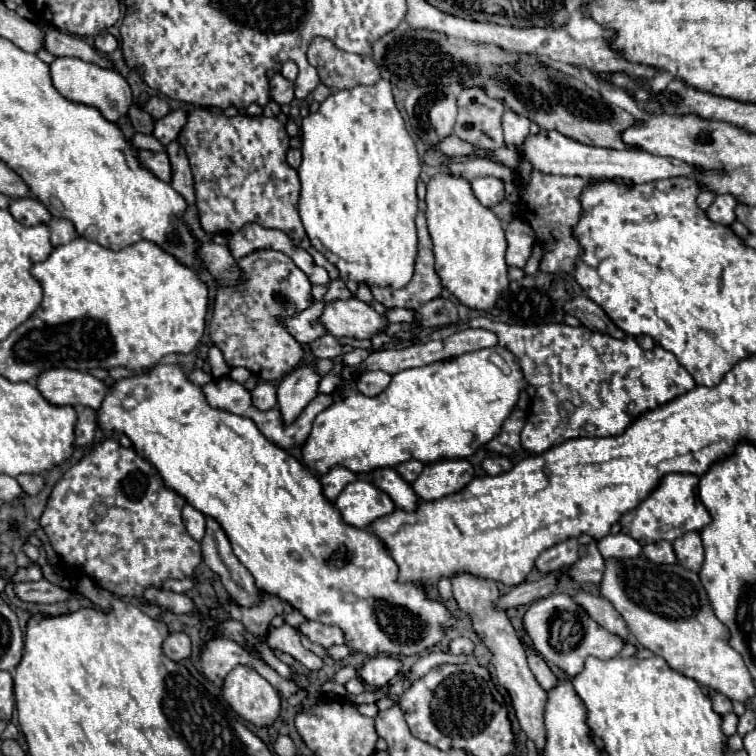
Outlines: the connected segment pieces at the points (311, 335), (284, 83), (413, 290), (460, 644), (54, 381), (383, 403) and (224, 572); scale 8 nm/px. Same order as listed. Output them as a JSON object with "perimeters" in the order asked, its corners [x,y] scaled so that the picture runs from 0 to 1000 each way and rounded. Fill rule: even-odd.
{"perimeters":[[[[415,378],[415,394],[418,399],[389,415],[389,418],[378,418],[378,421],[365,421],[399,458],[405,458],[410,450],[418,450],[421,444],[431,442],[431,434],[426,434],[426,429],[421,429],[421,413],[426,413],[429,407],[429,399],[426,399],[426,392],[431,389],[431,378]]],[[[362,98],[357,103],[357,130],[368,138],[384,138],[389,130],[389,111],[373,98]]],[[[553,280],[550,302],[553,302],[553,339],[550,339],[545,370],[529,384],[521,384],[516,378],[508,378],[508,381],[505,378],[489,378],[495,397],[508,402],[511,407],[553,410],[558,402],[579,394],[585,386],[582,368],[574,357],[571,317],[569,317],[569,310],[563,304],[561,280]]],[[[601,844],[593,854],[593,862],[606,868],[606,865],[624,865],[627,860],[627,852],[619,847],[619,844]]],[[[66,487],[48,500],[48,511],[56,524],[71,537],[116,537],[130,542],[143,513],[135,503],[122,495],[93,489],[93,487]]],[[[651,458],[630,466],[619,466],[611,471],[601,471],[585,479],[574,479],[558,487],[540,487],[524,492],[519,497],[516,511],[495,526],[479,524],[468,505],[455,503],[442,519],[442,534],[423,545],[415,556],[413,571],[402,587],[402,614],[421,627],[434,624],[437,616],[452,614],[466,624],[492,624],[497,619],[521,619],[529,611],[550,606],[558,614],[595,608],[595,606],[619,606],[638,590],[643,590],[664,566],[667,556],[677,548],[688,519],[696,513],[693,495],[688,489],[685,474],[664,458]],[[653,466],[669,479],[669,484],[659,484],[653,476]]],[[[278,683],[272,685],[272,706],[265,720],[270,746],[291,762],[299,783],[312,799],[331,804],[347,796],[347,783],[339,778],[333,759],[310,735],[296,701]]]]}

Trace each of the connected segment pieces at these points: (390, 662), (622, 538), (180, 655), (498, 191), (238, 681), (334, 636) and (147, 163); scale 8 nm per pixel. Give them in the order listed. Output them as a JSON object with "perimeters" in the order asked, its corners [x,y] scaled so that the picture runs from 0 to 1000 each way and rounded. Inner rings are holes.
{"perimeters":[[[[497,868],[497,870],[489,870],[479,886],[476,886],[476,894],[481,899],[484,907],[489,910],[505,910],[511,907],[532,884],[532,876],[521,868]]],[[[820,704],[820,706],[804,706],[802,712],[796,712],[791,717],[791,728],[799,738],[825,741],[825,738],[841,738],[849,730],[849,722],[836,709]]],[[[235,836],[235,839],[225,839],[220,847],[217,847],[217,865],[230,873],[230,876],[238,876],[243,870],[251,868],[251,844],[243,839],[243,836]]],[[[627,235],[622,238],[627,259],[635,265],[638,272],[653,272],[667,265],[667,241],[659,235]]],[[[312,881],[296,897],[296,926],[336,960],[357,960],[370,944],[370,921],[360,905],[331,881]]],[[[405,823],[397,828],[397,836],[407,841],[413,849],[437,857],[442,852],[455,852],[455,836],[447,828],[434,828],[423,823]]],[[[183,198],[185,220],[198,225],[206,235],[214,241],[225,241],[225,212],[220,201],[198,201],[198,198]]]]}

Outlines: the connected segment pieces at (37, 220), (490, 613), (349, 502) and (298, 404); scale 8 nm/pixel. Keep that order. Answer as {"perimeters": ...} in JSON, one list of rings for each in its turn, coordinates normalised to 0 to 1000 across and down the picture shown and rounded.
{"perimeters":[[[[26,262],[26,265],[16,265],[11,272],[13,283],[29,294],[32,299],[48,299],[56,294],[66,291],[66,280],[61,278],[61,272],[48,265],[48,262]]],[[[606,759],[598,765],[598,780],[601,780],[601,791],[606,796],[606,804],[614,807],[622,820],[624,820],[624,831],[627,836],[635,841],[635,847],[643,852],[646,862],[651,865],[651,881],[656,889],[656,899],[659,905],[664,905],[677,926],[683,950],[688,963],[696,968],[696,974],[709,984],[712,992],[720,989],[722,984],[722,966],[717,958],[717,947],[720,947],[720,934],[722,934],[722,913],[712,905],[712,899],[706,897],[706,892],[701,889],[698,878],[696,878],[696,862],[683,841],[680,828],[675,825],[669,807],[656,804],[656,796],[661,791],[659,775],[651,767],[632,767],[630,762],[622,759]]],[[[484,635],[460,640],[444,659],[442,669],[450,675],[452,688],[471,698],[484,698],[484,693],[492,693],[500,683],[511,683],[521,675],[516,656]]],[[[397,481],[368,508],[368,540],[376,558],[389,558],[389,553],[421,521],[423,500],[418,481]]]]}

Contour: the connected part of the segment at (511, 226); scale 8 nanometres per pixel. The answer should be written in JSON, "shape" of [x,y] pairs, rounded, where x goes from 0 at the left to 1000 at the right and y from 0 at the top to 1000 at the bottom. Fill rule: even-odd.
{"shape":[[[680,288],[680,291],[672,294],[669,317],[672,317],[669,349],[672,349],[672,352],[693,354],[696,344],[698,344],[701,336],[704,336],[706,323],[709,323],[706,304],[704,304],[701,296],[696,296],[690,288]]]}

